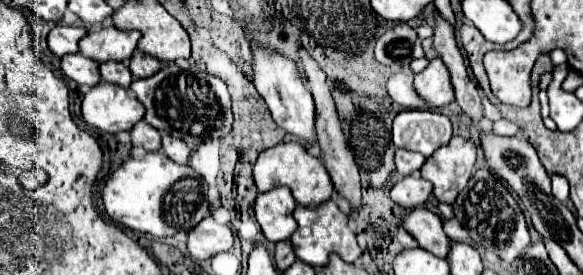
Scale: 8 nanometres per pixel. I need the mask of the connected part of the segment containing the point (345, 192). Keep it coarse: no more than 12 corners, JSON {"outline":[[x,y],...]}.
{"outline":[[301,48],[321,158],[335,190],[361,206],[359,168],[325,72]]}

